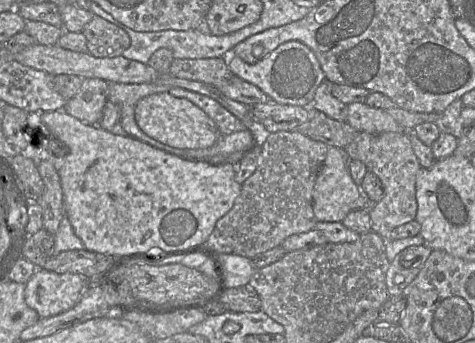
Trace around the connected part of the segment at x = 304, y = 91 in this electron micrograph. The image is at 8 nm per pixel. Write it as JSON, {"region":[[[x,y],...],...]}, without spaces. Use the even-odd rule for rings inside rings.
{"region":[[[296,40],[280,44],[268,56],[255,64],[248,64],[236,56],[233,48],[223,57],[235,76],[254,84],[279,104],[311,107],[316,89],[325,80],[325,74],[314,52]]]}

